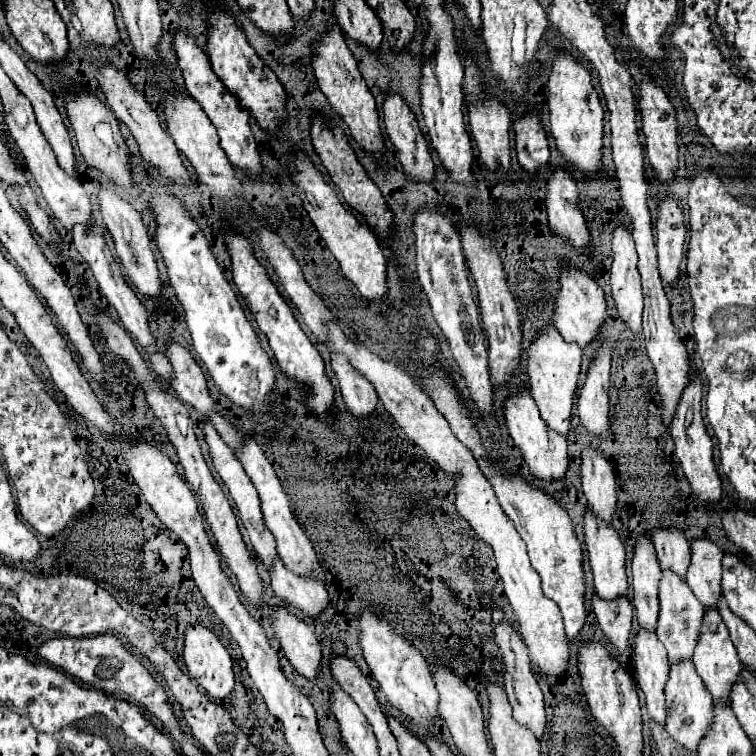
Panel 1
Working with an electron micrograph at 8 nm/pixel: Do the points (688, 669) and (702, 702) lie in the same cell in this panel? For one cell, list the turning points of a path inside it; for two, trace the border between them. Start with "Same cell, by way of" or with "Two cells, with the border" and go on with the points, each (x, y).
Same cell, by way of (695, 686)

